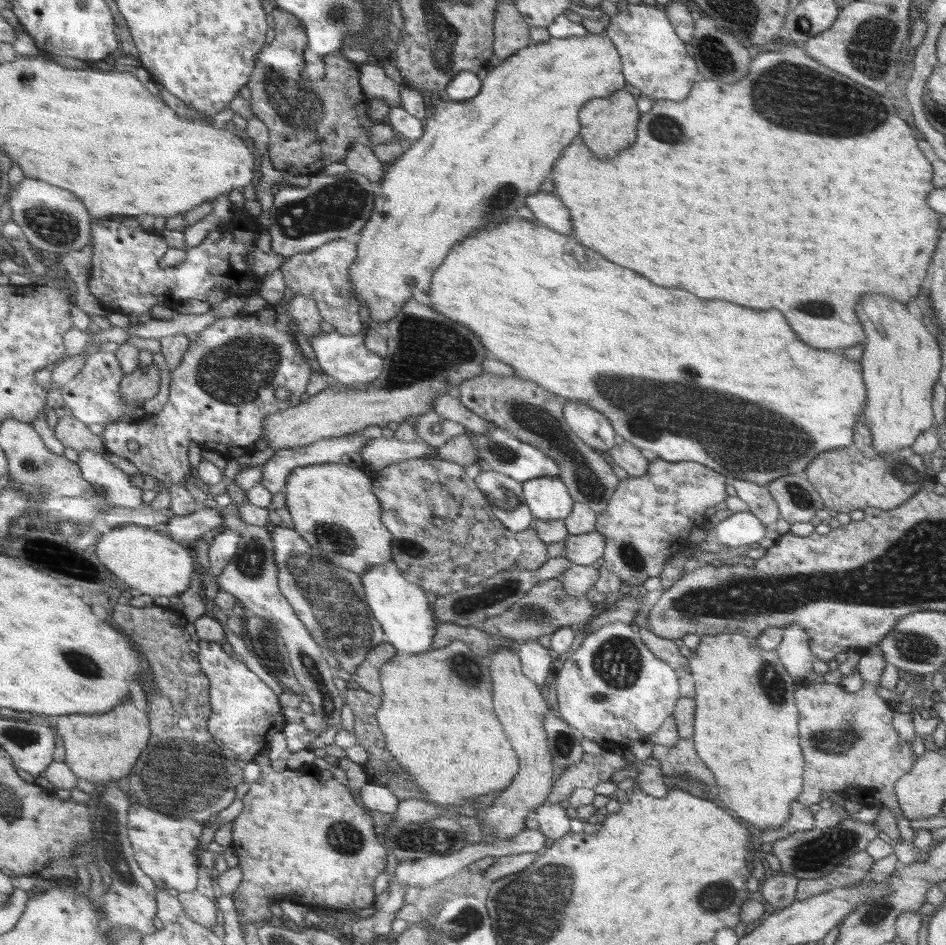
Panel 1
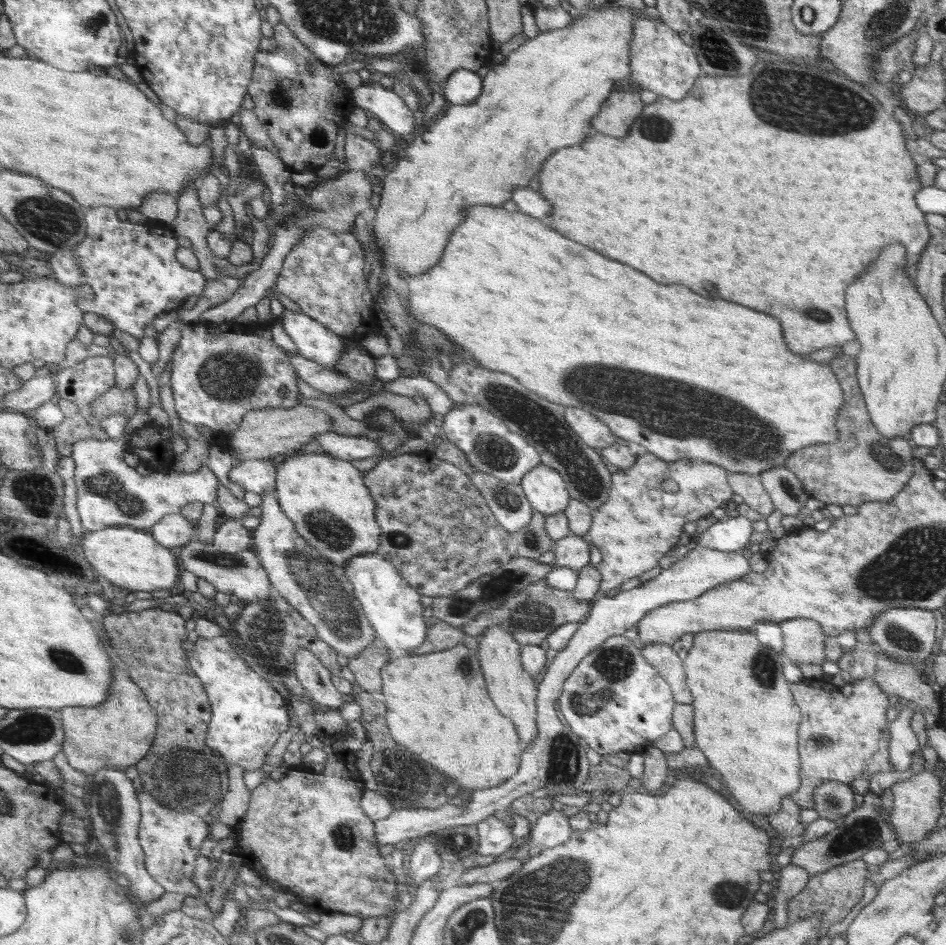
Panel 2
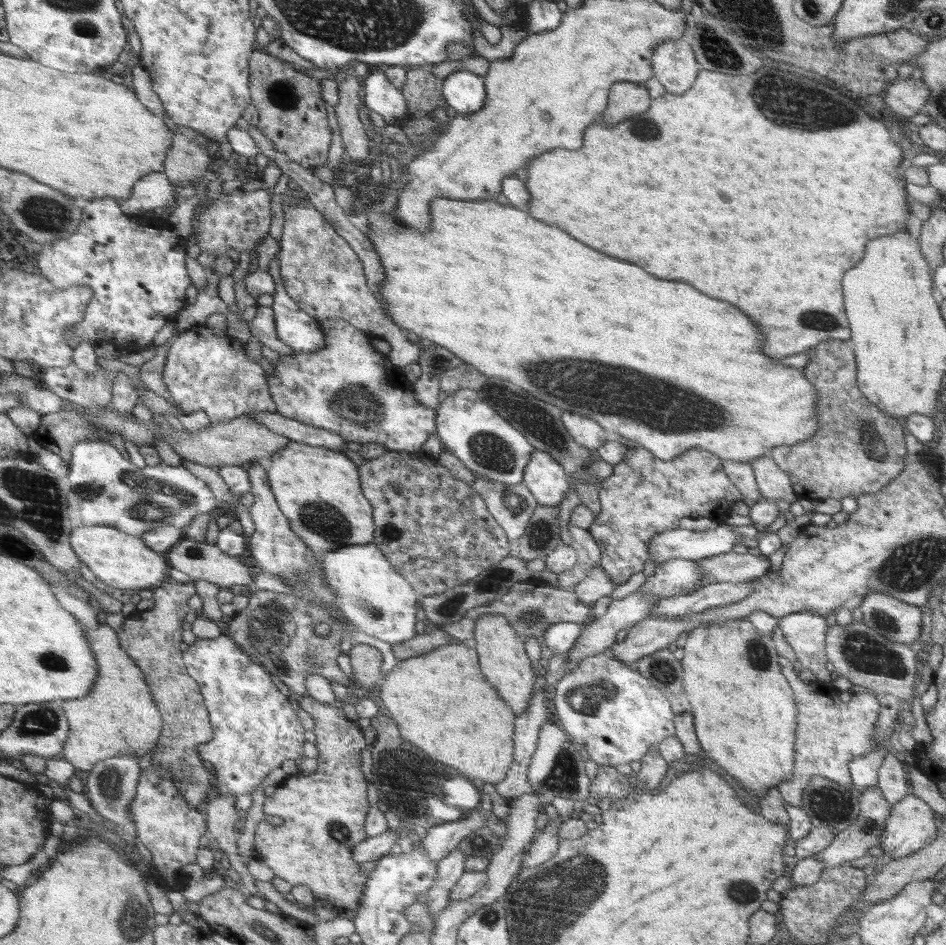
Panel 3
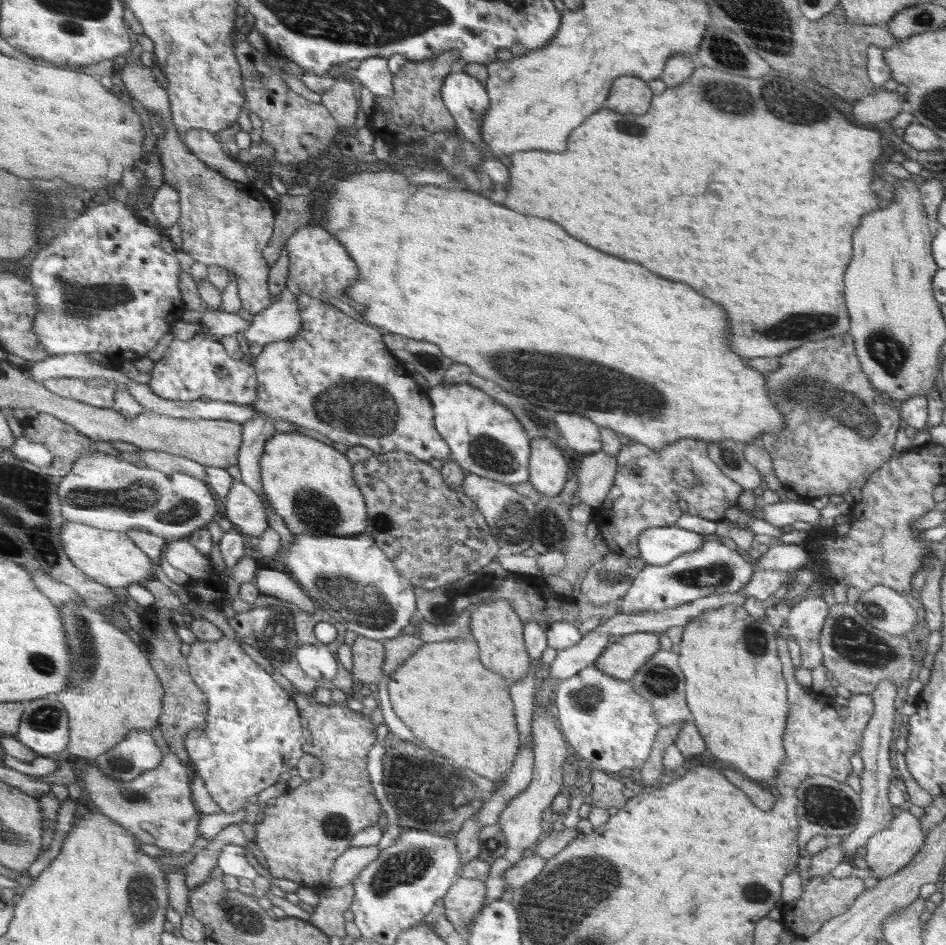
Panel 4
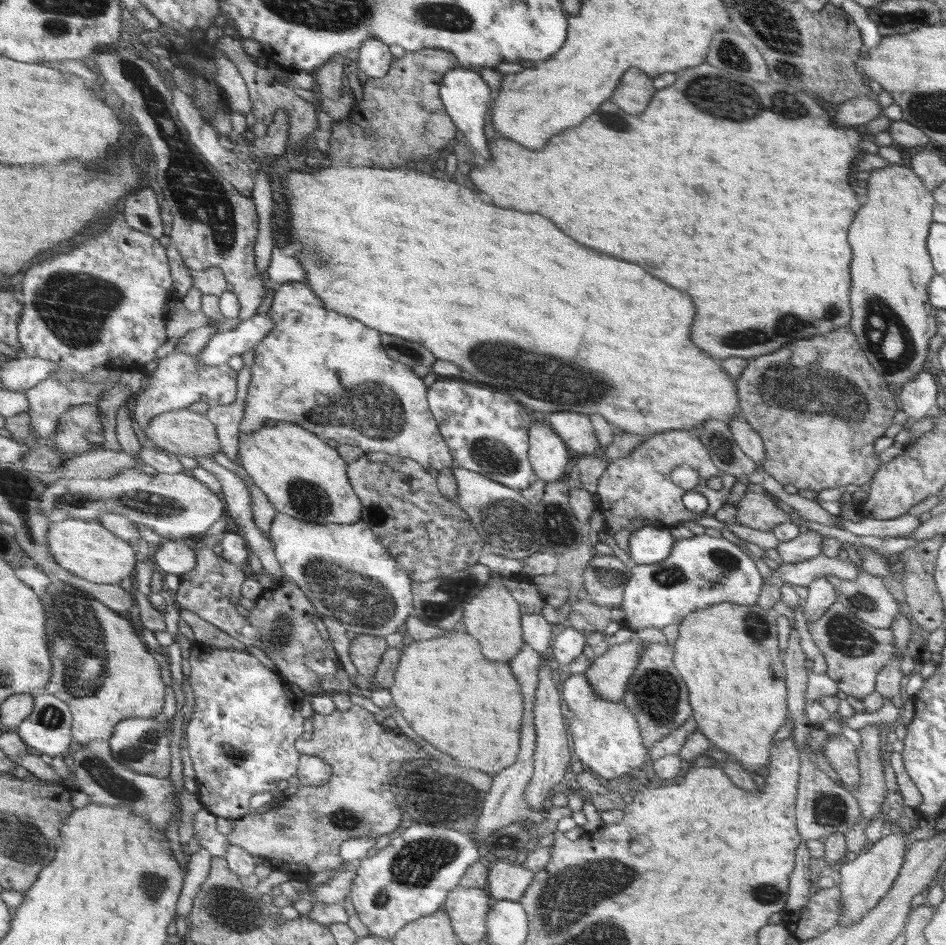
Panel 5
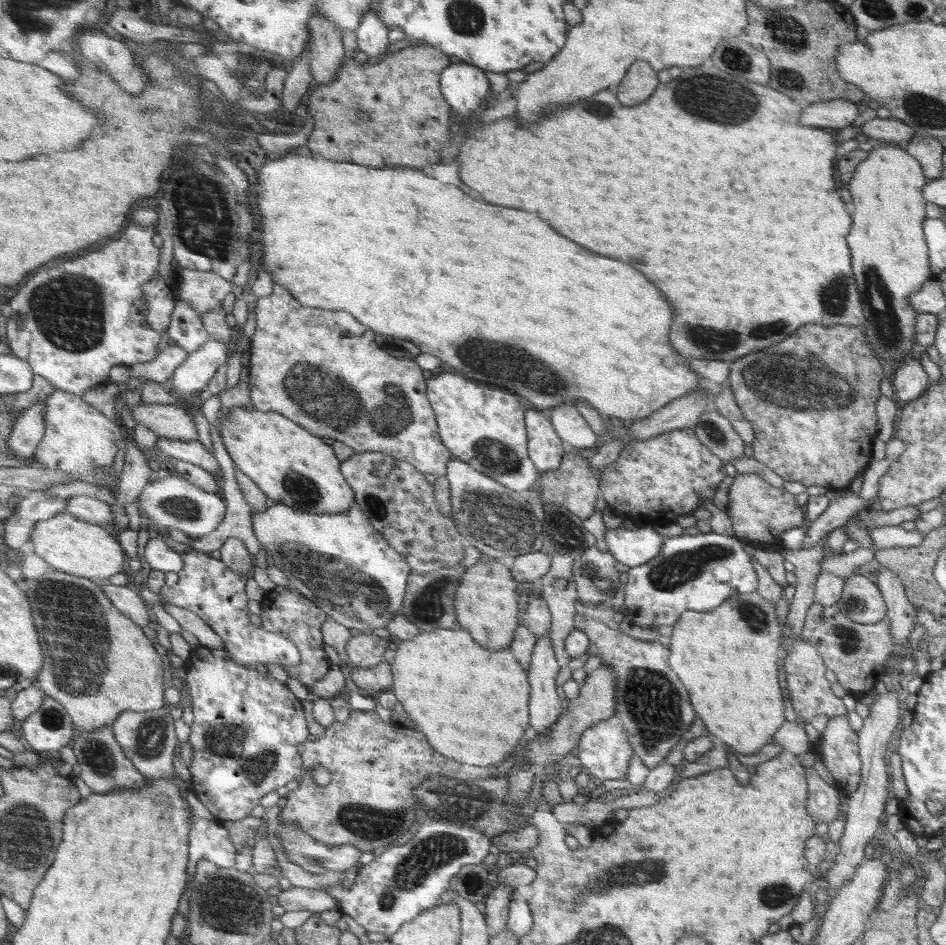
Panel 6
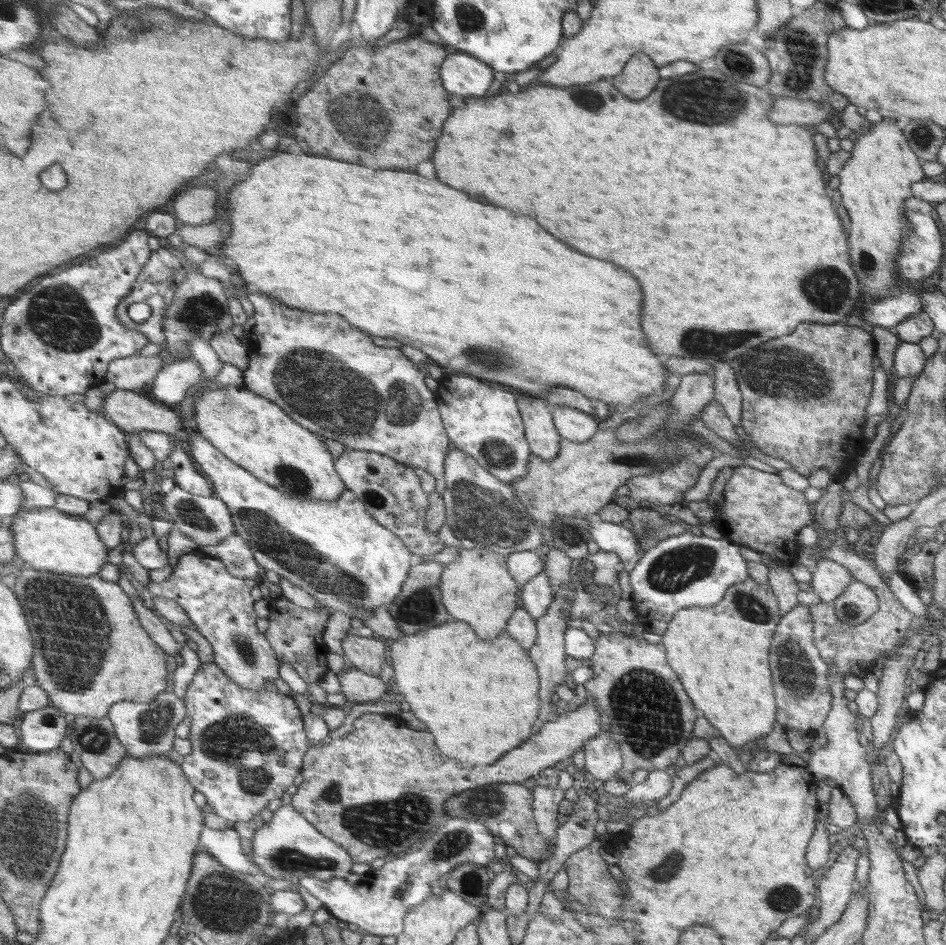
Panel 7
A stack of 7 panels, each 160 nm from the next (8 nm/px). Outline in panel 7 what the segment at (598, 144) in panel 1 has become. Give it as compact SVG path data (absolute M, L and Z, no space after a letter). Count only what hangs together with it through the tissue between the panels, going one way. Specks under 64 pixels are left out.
M646 54L632 56L625 64L621 75L613 76L609 81L632 100L646 98L661 80L660 68L652 64Z

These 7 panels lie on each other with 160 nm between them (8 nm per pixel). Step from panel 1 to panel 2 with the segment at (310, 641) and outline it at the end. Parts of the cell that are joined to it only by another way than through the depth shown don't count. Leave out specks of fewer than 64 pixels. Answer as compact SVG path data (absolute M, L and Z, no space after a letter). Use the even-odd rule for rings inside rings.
M196 539L179 548L178 551L184 570L193 572L199 578L205 578L217 588L217 592L234 594L247 602L265 601L272 598L270 594L272 584L253 547L242 552L221 555L213 544L204 545L202 541ZM305 648L295 652L295 673L308 699L318 706L327 709L343 707L346 696L332 684L330 671Z

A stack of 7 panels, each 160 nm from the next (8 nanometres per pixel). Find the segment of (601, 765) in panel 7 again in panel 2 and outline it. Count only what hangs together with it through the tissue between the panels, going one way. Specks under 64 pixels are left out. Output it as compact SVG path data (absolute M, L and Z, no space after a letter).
M617 634L605 640L605 643L585 656L580 664L568 675L563 691L557 700L560 714L575 735L587 742L587 746L596 750L602 758L616 752L642 753L648 746L662 739L673 728L673 711L676 701L673 699L672 686L661 676L641 652L641 645L635 640L626 639Z

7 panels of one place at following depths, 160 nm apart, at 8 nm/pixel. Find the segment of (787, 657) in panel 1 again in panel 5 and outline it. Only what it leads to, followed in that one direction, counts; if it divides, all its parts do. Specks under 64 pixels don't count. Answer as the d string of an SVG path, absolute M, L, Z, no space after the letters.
M820 577L813 580L808 586L808 596L801 601L804 611L804 618L808 621L815 621L825 614L829 608L837 602L834 585L827 577Z

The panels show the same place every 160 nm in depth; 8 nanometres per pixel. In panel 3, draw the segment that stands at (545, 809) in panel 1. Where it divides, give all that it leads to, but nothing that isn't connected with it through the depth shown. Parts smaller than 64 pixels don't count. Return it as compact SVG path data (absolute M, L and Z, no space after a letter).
M559 820L553 823L548 822L548 825L542 829L542 833L538 834L538 839L533 842L530 852L527 852L525 860L522 863L523 868L538 866L550 860L556 854L560 844L558 832L562 828L562 823Z

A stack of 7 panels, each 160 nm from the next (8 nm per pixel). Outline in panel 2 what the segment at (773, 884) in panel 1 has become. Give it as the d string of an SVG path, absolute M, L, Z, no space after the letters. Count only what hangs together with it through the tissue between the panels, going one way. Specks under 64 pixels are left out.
M790 863L780 871L779 885L775 888L775 928L784 929L790 923L788 916L788 900L792 900L796 894L806 886L811 877L809 872L797 864Z

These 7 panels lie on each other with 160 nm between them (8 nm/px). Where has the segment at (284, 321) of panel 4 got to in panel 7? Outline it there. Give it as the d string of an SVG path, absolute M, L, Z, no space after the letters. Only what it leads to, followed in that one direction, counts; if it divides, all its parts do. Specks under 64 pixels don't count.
M194 359L178 360L168 365L154 380L151 396L166 405L179 406L190 396L190 388L200 384L203 370L201 362Z

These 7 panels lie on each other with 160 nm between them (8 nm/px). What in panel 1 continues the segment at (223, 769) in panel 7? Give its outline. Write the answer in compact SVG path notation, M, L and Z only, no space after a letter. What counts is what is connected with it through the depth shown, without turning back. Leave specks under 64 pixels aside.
M201 640L200 647L199 660L202 668L206 668L205 675L210 676L209 700L214 700L214 716L210 716L210 732L214 732L214 740L219 740L222 746L230 748L243 765L253 762L254 758L268 746L268 742L272 742L272 734L284 731L281 702L278 702L276 694L254 672L250 672L240 660L236 660L234 655L228 656L226 652L222 652L218 642Z

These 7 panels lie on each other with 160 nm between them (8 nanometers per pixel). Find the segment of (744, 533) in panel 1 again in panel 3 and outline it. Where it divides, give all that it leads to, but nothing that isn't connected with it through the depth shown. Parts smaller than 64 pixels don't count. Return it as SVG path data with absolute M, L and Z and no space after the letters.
M719 521L716 529L694 531L678 527L669 531L662 531L660 535L656 535L649 542L649 552L654 563L666 563L668 560L678 558L698 561L732 551L732 547L736 546L736 544L743 544L747 548L754 548L759 545L759 539L741 536L739 532L729 528L729 525L724 525L723 521Z

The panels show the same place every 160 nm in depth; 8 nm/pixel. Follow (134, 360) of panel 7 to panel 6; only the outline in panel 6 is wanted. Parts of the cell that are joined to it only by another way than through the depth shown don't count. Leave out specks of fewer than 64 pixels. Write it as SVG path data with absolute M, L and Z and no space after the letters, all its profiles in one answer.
M171 345L156 360L133 365L118 365L111 370L111 382L130 382L132 378L154 380L166 385L174 376L175 370L182 366L191 353L180 345Z

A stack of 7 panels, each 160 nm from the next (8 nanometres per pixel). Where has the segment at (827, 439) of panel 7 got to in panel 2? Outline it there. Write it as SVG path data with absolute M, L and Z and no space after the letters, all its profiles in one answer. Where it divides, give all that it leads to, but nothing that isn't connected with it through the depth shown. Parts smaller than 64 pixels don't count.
M841 348L836 350L838 356L834 356L827 364L836 373L845 395L845 403L837 418L839 437L832 442L814 444L793 452L783 466L798 477L812 498L826 505L858 506L890 500L904 490L913 475L912 446L906 442L906 437L887 439L877 431L857 380L856 359L846 355Z

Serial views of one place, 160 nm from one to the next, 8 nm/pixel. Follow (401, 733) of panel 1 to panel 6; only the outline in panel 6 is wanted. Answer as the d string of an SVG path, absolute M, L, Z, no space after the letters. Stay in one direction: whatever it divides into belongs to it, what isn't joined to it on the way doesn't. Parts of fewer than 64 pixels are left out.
M456 627L454 630L443 628L434 632L422 631L417 637L402 641L395 651L391 664L393 686L390 689L404 706L404 714L408 712L406 715L410 716L418 730L430 736L430 744L434 744L436 752L452 760L486 767L506 761L510 752L518 748L518 740L525 736L524 730L528 730L528 720L531 720L531 716L528 716L531 684L528 684L529 678L526 678L522 664L510 648L484 650L472 640L472 636L468 636L465 628Z

